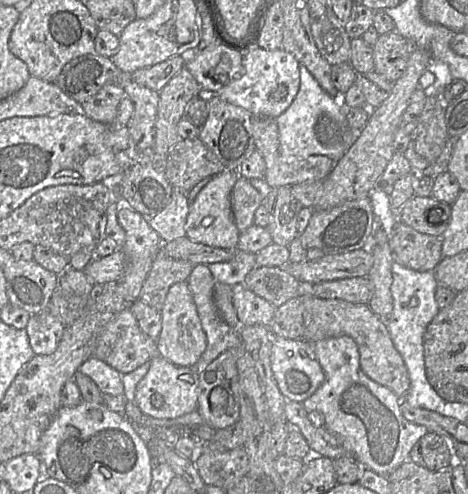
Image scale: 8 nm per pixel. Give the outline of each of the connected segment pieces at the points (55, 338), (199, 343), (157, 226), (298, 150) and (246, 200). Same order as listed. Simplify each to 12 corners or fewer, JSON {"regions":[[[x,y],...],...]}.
{"regions":[[[53,315],[30,317],[25,329],[35,355],[57,349],[66,326]],[[187,282],[170,287],[158,355],[194,366],[206,334]],[[187,193],[147,219],[163,243],[186,237]],[[300,65],[276,118],[279,152],[338,161],[359,137],[339,98]],[[238,177],[231,208],[240,233],[254,224],[262,196]]]}

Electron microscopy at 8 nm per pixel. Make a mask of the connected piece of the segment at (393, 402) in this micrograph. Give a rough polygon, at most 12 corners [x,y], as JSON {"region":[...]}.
{"region":[[349,336],[312,343],[325,380],[302,404],[386,476],[429,431],[370,379]]}

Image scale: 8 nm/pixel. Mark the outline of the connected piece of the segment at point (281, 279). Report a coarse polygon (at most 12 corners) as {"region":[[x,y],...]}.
{"region":[[279,267],[254,268],[244,285],[276,308],[304,290]]}

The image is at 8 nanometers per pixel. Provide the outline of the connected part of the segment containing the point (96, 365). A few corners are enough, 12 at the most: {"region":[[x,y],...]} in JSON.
{"region":[[90,357],[78,372],[104,397],[123,397],[122,374]]}

